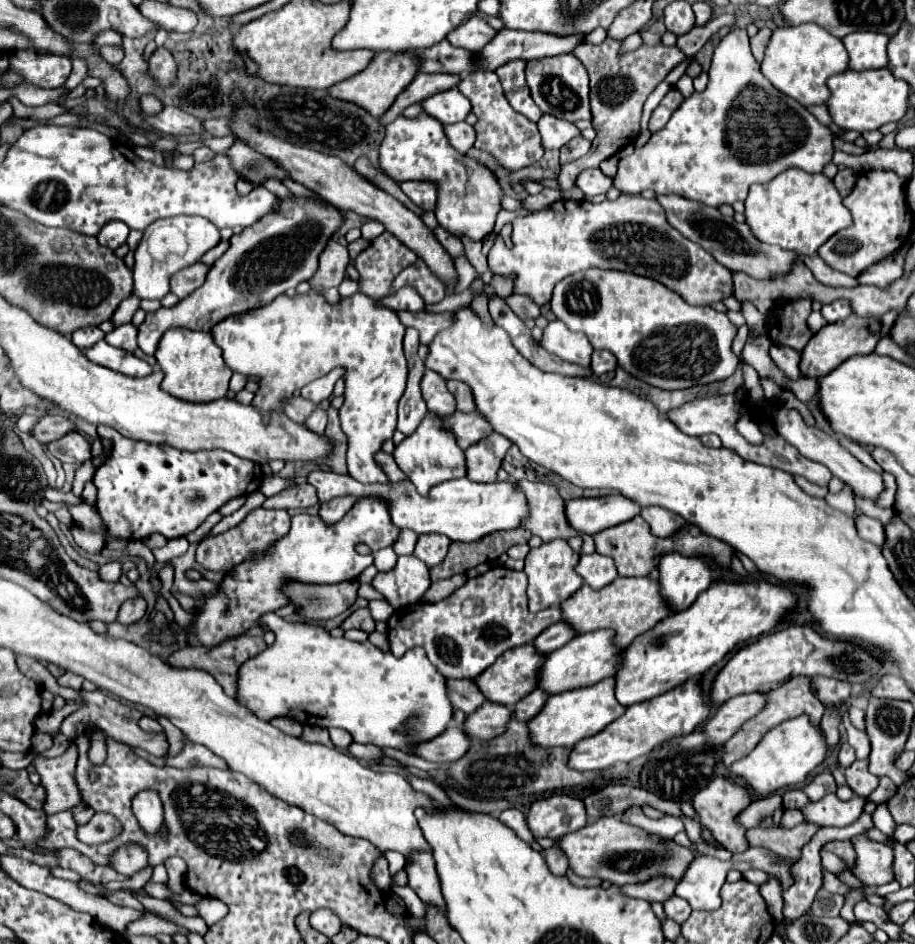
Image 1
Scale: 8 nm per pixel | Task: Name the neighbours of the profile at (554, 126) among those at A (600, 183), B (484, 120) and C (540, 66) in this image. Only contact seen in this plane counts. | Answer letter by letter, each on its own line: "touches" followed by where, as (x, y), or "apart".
A: apart
B: touches (540, 137)
C: touches (558, 118)

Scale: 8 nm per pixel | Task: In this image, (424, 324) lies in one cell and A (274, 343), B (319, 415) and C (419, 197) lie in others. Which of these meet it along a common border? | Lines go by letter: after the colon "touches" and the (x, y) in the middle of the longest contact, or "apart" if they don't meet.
A: touches (398, 319)
B: apart
C: apart

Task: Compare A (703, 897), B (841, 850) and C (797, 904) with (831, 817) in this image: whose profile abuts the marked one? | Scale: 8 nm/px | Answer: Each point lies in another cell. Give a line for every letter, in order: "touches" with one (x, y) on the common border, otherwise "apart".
A: apart
B: apart
C: touches (842, 826)

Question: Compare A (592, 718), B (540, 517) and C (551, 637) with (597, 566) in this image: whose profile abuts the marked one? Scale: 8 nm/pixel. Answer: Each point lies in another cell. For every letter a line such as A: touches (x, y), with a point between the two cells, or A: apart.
A: apart
B: touches (587, 553)
C: apart

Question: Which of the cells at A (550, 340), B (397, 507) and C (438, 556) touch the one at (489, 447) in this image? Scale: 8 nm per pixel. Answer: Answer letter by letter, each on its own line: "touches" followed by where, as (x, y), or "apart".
A: apart
B: touches (479, 481)
C: apart

